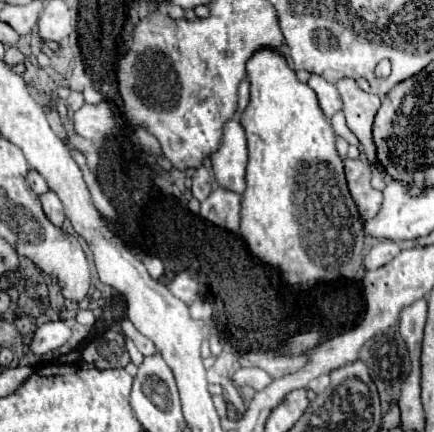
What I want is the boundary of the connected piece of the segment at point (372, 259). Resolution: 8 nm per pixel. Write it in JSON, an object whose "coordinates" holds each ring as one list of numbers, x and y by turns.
{"coordinates":[[381,239,377,241,369,253,365,255,365,267,367,269,377,269,377,267,383,267,387,265,397,253,399,253,399,245,395,241,389,241,389,239]]}

